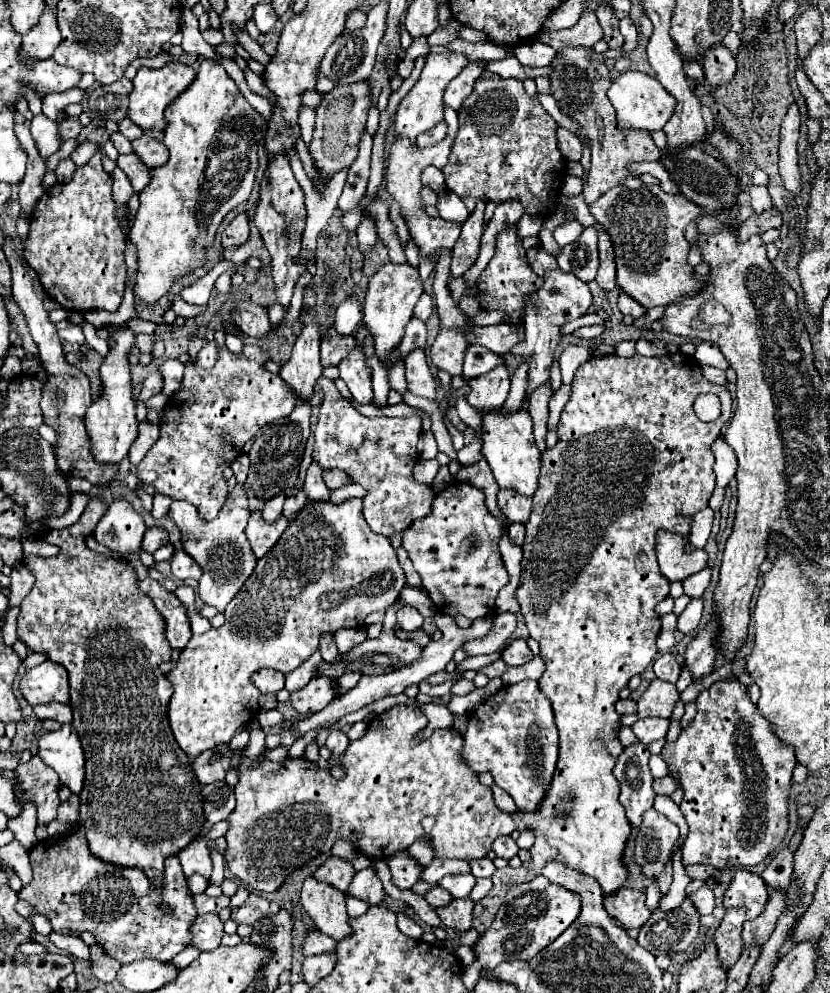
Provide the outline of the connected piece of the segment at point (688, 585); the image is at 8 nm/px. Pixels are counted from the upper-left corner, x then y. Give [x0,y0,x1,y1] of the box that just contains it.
[683,567,711,597]

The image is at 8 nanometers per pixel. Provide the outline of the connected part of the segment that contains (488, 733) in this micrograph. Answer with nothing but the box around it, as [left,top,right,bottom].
[463,681,559,811]

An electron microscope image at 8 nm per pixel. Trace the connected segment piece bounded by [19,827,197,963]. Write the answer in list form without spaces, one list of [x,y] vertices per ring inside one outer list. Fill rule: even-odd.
[[[79,827],[71,833],[65,833],[55,839],[39,841],[31,851],[31,867],[33,867],[33,879],[29,885],[23,885],[19,891],[19,899],[33,905],[35,913],[45,915],[51,921],[51,927],[55,933],[61,935],[81,935],[83,931],[89,931],[95,935],[97,943],[105,949],[107,955],[121,963],[131,963],[139,959],[159,959],[159,961],[171,961],[179,951],[183,951],[191,941],[191,925],[197,917],[193,895],[187,889],[187,879],[181,871],[181,863],[177,857],[165,859],[165,881],[161,889],[155,889],[147,875],[141,869],[119,869],[111,863],[105,863],[97,859],[85,839],[85,829]],[[157,905],[169,905],[173,907],[171,915],[163,915]]]

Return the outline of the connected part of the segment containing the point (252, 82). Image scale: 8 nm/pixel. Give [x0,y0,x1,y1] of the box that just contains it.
[244,68,275,102]

